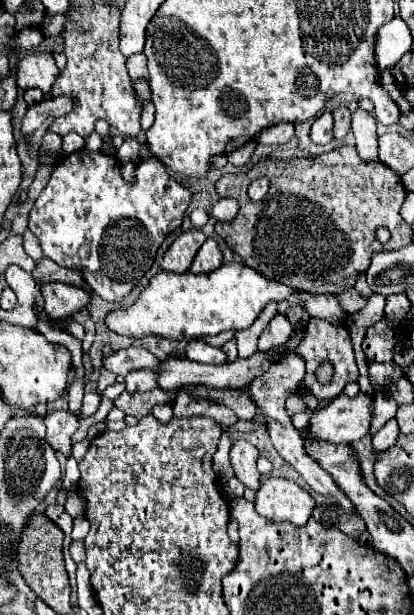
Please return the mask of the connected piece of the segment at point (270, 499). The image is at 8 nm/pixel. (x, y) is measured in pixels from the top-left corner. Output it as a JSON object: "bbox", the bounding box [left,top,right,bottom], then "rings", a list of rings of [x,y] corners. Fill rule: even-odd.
{"bbox":[254,479,314,525],"rings":[[[264,479],[254,501],[256,513],[270,521],[290,521],[306,525],[312,515],[314,499],[308,491],[288,479]]]}

